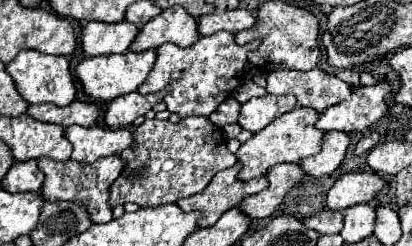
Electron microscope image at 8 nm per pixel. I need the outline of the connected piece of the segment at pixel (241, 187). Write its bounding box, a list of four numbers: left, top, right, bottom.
[180,162,268,226]

